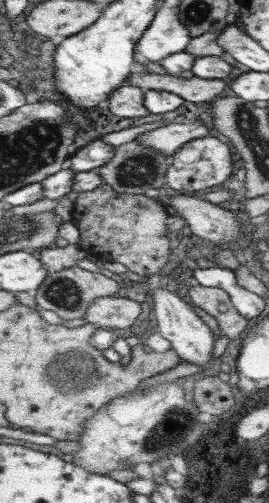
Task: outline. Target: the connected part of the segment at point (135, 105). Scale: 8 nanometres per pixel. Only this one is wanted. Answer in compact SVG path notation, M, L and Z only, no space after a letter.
M128 83L110 94L109 109L112 114L124 119L150 115L150 110L145 106L145 91Z

